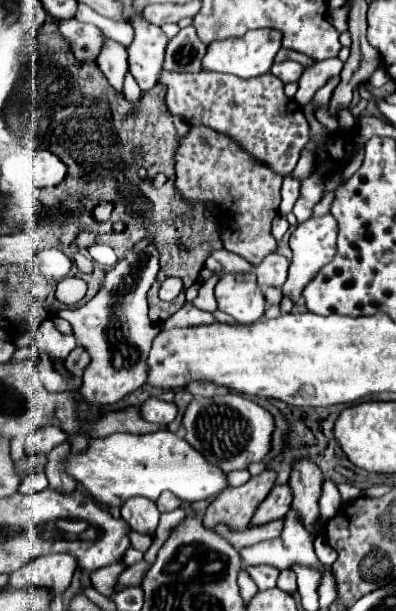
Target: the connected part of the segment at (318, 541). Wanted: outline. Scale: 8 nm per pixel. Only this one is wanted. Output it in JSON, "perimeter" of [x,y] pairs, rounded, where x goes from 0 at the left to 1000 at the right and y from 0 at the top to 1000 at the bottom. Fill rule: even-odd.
{"perimeter":[[[798,879],[793,882],[793,899],[798,899],[798,912],[803,912],[803,918],[808,921],[818,921],[818,925],[838,925],[843,918],[848,918],[848,902],[823,889],[823,882],[818,879]]]}

